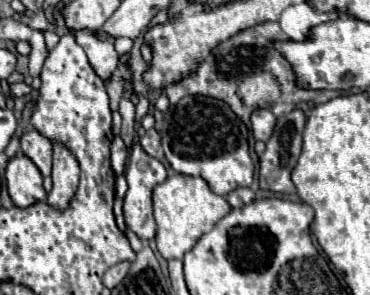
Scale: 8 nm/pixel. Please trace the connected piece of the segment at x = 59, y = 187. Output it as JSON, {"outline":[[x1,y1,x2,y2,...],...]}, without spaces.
{"outline":[[52,142,52,148,54,148,54,164,52,164,54,188,48,194,48,204,58,210,64,210,78,188,80,166,76,156,72,156,72,152,64,148,64,144]]}

